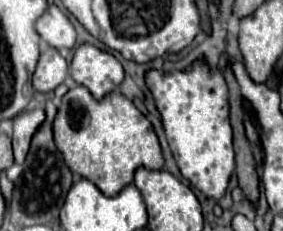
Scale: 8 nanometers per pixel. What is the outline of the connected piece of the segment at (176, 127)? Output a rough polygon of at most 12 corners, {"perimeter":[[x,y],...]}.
{"perimeter":[[202,58],[144,76],[182,176],[234,172],[224,76]]}

